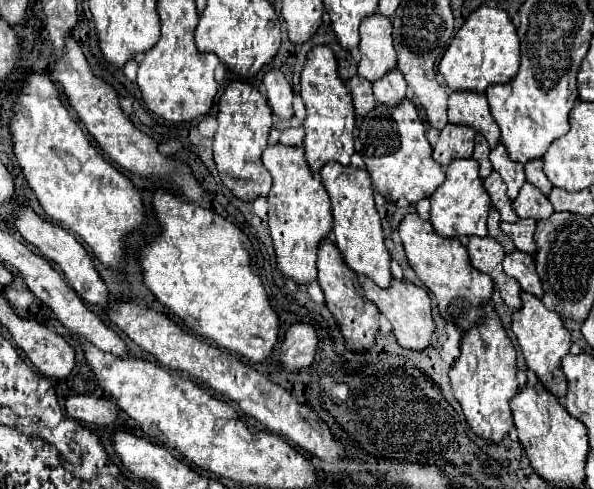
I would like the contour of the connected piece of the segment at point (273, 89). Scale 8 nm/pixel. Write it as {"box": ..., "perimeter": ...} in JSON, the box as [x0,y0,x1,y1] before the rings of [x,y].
{"box":[263,68,293,118],"perimeter":[[[269,68],[263,76],[263,86],[265,86],[273,114],[279,118],[291,118],[293,116],[293,88],[287,82],[285,74],[277,68]]]}

